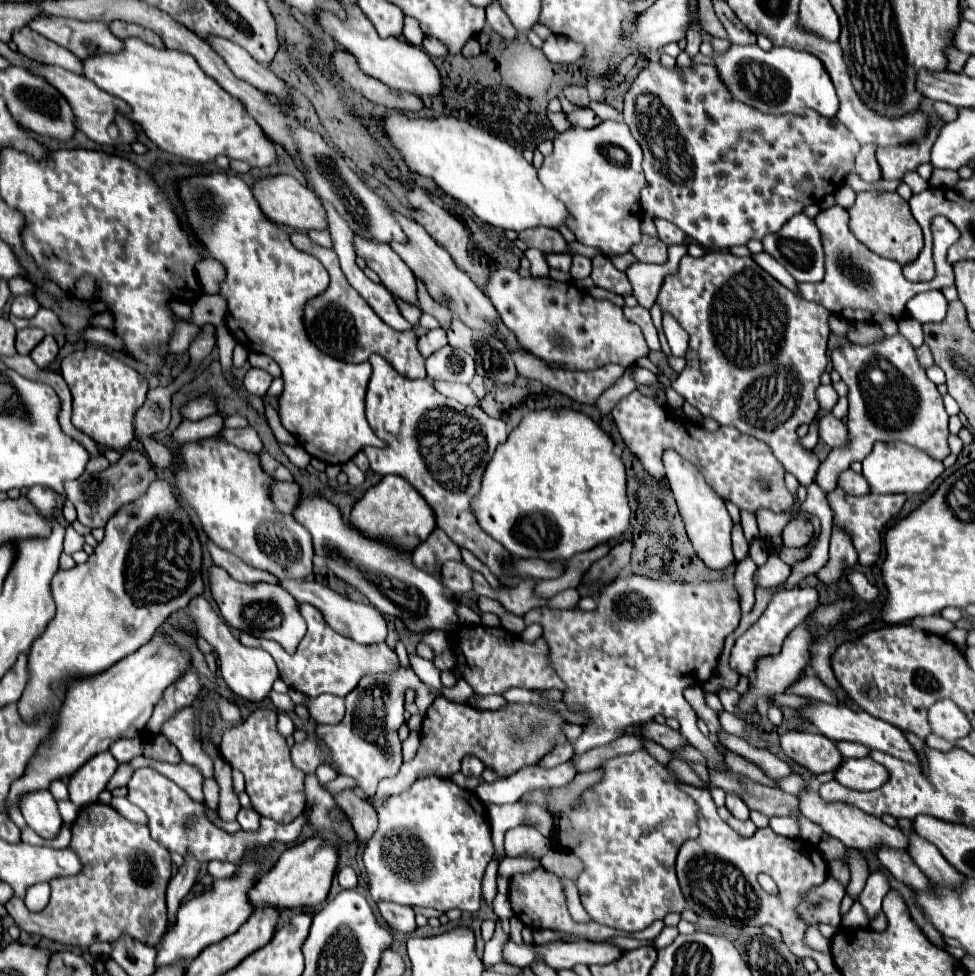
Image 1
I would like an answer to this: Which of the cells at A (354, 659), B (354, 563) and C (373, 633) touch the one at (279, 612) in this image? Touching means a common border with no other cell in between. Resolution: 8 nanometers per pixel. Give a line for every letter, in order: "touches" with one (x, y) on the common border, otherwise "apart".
A: touches (277, 641)
B: apart
C: touches (288, 592)

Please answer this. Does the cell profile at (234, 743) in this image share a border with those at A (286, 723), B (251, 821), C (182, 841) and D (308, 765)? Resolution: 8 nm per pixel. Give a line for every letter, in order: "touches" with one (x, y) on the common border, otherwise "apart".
A: touches (276, 727)
B: touches (257, 812)
C: touches (280, 822)
D: touches (294, 764)

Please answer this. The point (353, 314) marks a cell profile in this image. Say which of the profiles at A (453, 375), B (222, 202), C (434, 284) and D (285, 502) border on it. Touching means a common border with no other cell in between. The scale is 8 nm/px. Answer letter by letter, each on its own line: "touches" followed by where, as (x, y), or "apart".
A: touches (425, 369)
B: touches (314, 297)
C: apart
D: apart

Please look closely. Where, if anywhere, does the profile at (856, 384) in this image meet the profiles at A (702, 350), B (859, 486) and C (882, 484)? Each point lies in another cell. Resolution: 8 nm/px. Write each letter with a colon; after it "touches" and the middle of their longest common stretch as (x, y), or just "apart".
A: touches (816, 472)
B: touches (837, 475)
C: touches (904, 443)

